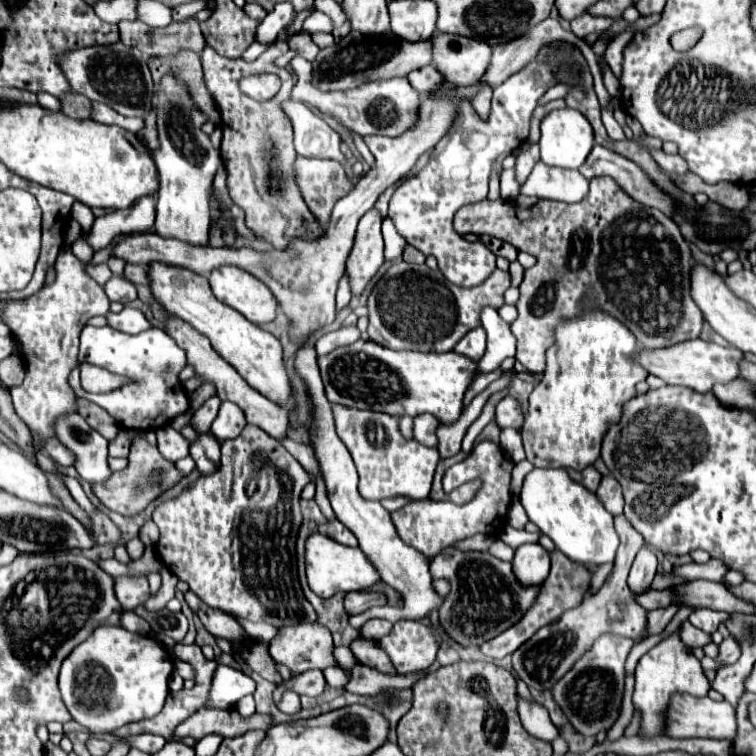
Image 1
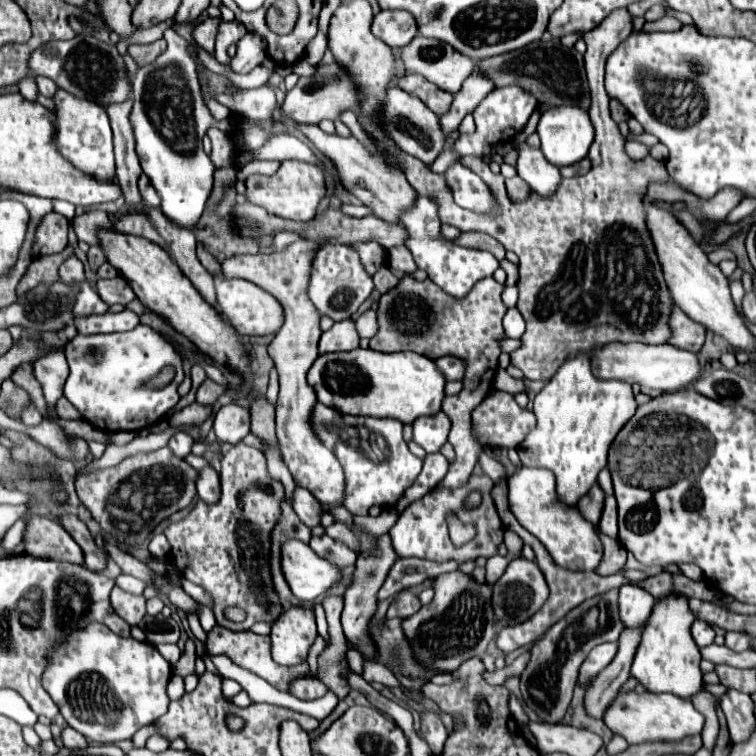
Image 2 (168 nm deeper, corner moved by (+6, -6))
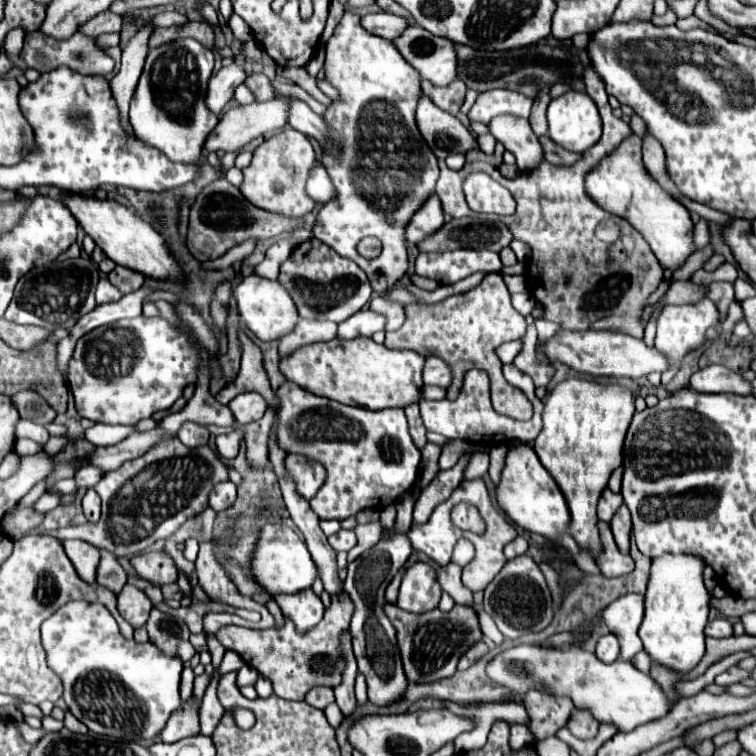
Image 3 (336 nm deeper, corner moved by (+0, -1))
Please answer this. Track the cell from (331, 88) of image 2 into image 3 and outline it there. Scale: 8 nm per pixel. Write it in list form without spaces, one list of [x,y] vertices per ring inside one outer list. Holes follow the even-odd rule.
[[[277,97],[273,101],[263,101],[263,103],[255,101],[249,105],[231,107],[225,115],[221,115],[221,121],[209,133],[209,137],[205,141],[205,149],[207,151],[237,151],[239,147],[243,147],[251,139],[257,139],[269,131],[275,131],[275,129],[283,129],[287,125],[289,105],[291,105],[289,97]]]

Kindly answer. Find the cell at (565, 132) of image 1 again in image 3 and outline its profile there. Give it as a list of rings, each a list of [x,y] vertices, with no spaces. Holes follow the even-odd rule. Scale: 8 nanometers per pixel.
[[[567,91],[547,109],[549,137],[567,151],[583,153],[601,137],[601,117],[587,93]]]

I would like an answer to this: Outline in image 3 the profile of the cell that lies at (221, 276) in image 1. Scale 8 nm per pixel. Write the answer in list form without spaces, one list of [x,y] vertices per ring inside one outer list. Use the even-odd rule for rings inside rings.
[[[247,275],[243,277],[235,289],[233,289],[233,297],[237,301],[237,313],[241,317],[241,321],[261,339],[261,341],[273,341],[273,339],[281,339],[283,335],[291,333],[295,323],[299,321],[297,315],[297,307],[293,305],[293,299],[289,297],[289,293],[285,293],[285,287],[279,281],[271,281],[259,275]]]

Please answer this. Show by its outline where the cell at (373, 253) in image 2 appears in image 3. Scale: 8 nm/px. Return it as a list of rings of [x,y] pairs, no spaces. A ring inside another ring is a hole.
[[[345,11],[339,25],[335,27],[333,37],[327,43],[327,59],[325,59],[325,77],[327,81],[339,89],[341,101],[333,103],[327,113],[325,121],[333,129],[333,135],[343,143],[343,157],[341,161],[323,155],[323,165],[337,189],[337,199],[323,205],[319,217],[313,225],[313,235],[319,241],[325,241],[333,247],[341,257],[353,259],[369,277],[371,287],[375,293],[385,291],[391,283],[399,281],[407,273],[407,249],[405,249],[405,225],[409,223],[411,215],[423,205],[423,201],[433,195],[439,167],[437,157],[421,139],[417,125],[415,125],[415,107],[417,95],[421,95],[421,77],[419,73],[397,53],[393,41],[381,39],[361,27],[361,15],[353,11]],[[363,237],[379,237],[383,243],[383,251],[375,259],[365,259],[357,253],[357,243]]]

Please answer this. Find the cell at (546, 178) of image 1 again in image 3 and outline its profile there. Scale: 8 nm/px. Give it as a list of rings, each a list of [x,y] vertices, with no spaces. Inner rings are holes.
[[[495,117],[489,123],[489,129],[491,129],[491,135],[497,141],[501,141],[507,151],[511,151],[515,155],[517,167],[521,173],[533,171],[545,161],[543,147],[527,119]]]

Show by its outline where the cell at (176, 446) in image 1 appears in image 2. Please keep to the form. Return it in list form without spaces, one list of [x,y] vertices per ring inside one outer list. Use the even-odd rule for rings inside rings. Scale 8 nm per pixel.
[[[177,432],[177,434],[169,440],[169,448],[173,450],[175,456],[185,458],[185,456],[191,452],[193,442],[195,442],[195,440],[193,440],[189,434],[185,434],[185,432]]]

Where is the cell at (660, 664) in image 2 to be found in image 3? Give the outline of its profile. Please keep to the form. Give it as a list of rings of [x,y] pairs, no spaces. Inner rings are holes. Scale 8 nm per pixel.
[[[663,555],[653,559],[645,593],[645,619],[639,637],[653,663],[675,671],[691,673],[705,655],[705,625],[709,615],[709,591],[703,585],[703,559],[693,555]]]

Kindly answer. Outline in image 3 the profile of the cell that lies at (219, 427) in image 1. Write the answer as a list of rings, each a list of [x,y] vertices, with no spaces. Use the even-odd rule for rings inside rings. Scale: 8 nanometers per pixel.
[[[241,393],[229,403],[229,409],[233,413],[235,423],[239,427],[243,427],[243,425],[247,425],[251,421],[261,419],[267,405],[265,405],[265,399],[259,393]]]

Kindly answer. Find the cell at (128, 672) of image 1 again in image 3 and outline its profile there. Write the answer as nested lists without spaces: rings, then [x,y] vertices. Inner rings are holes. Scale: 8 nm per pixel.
[[[71,601],[57,609],[41,625],[41,643],[47,653],[47,665],[63,681],[63,699],[67,709],[97,735],[107,735],[115,739],[153,739],[159,735],[167,719],[175,709],[181,707],[179,697],[179,677],[183,663],[177,657],[169,657],[151,641],[137,643],[135,639],[125,639],[119,631],[117,621],[101,603],[91,601]]]

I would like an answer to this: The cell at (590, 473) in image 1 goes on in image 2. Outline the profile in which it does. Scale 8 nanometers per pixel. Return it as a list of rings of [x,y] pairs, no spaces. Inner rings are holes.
[[[595,484],[591,488],[591,492],[579,500],[579,506],[577,508],[579,508],[579,512],[581,512],[581,516],[585,520],[597,524],[599,518],[601,518],[601,512],[603,512],[603,500],[605,500],[605,494],[599,488],[599,484]]]

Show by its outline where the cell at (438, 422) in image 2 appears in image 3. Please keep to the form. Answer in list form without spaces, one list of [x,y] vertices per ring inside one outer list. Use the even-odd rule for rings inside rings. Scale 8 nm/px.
[[[503,365],[503,375],[507,375],[507,381],[513,387],[521,389],[527,395],[527,399],[531,401],[531,405],[533,405],[533,417],[529,419],[529,423],[513,421],[509,417],[503,417],[503,415],[495,413],[493,407],[491,407],[491,401],[489,401],[489,377],[487,377],[487,373],[483,373],[479,369],[471,369],[465,375],[461,395],[455,401],[449,401],[449,399],[427,401],[427,399],[423,399],[419,403],[421,417],[423,417],[423,423],[425,423],[427,431],[441,433],[441,435],[451,437],[451,439],[463,439],[463,441],[469,441],[469,443],[475,443],[475,445],[483,445],[487,449],[491,447],[491,437],[493,437],[493,445],[515,441],[515,439],[523,441],[523,443],[531,443],[539,435],[539,431],[541,431],[543,403],[535,397],[535,387],[533,387],[531,377],[519,373],[513,365]]]

